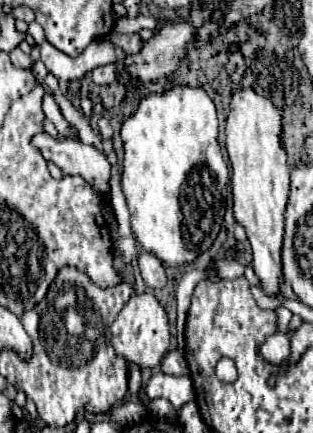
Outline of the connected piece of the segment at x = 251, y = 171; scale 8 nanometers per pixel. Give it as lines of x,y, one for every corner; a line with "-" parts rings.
241,88
233,92
231,112
227,118
227,140
225,148
231,158
231,190
233,190
233,214
247,232
247,240
253,248
253,270
261,278
265,294
275,296
279,292
281,270
281,244
283,244
283,222
285,206
289,200
289,164
287,152
281,142
283,114
261,98
255,90

